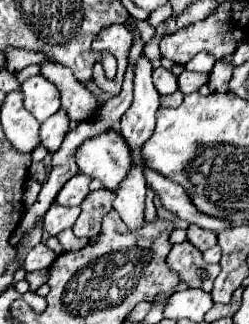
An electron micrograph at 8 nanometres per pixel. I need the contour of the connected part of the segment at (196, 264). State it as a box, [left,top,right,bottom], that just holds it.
[168,241,218,291]

